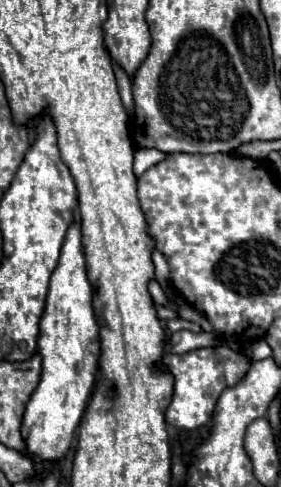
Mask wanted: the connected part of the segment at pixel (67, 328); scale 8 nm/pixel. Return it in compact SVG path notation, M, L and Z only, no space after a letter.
M73 223L61 249L59 265L51 275L47 305L41 315L41 333L37 341L37 349L43 359L43 373L25 407L21 427L21 437L25 439L23 455L41 465L45 461L63 461L63 457L67 455L97 377L99 327L93 315L91 299L93 289L85 275L81 231L79 225Z

